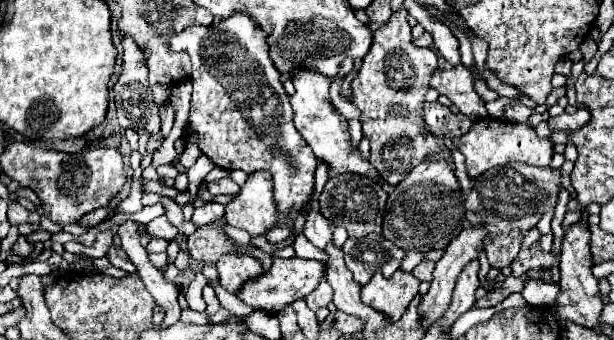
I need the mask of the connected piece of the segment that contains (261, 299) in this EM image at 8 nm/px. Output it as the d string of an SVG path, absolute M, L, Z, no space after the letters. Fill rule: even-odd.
M273 256L273 262L271 262L271 268L267 272L263 272L261 276L257 278L251 278L247 280L237 296L251 308L255 310L267 310L267 312L279 312L283 310L287 304L295 302L297 298L305 298L309 292L313 292L319 284L319 280L325 278L323 276L323 262L317 262L317 260L303 260L303 258L279 258L279 256Z

